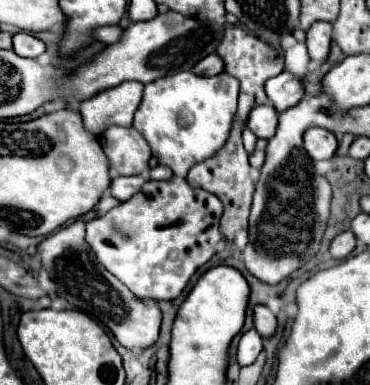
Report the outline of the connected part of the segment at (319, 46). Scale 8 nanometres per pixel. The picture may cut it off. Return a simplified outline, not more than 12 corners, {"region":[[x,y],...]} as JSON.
{"region":[[316,21],[306,31],[310,59],[324,63],[332,25]]}

